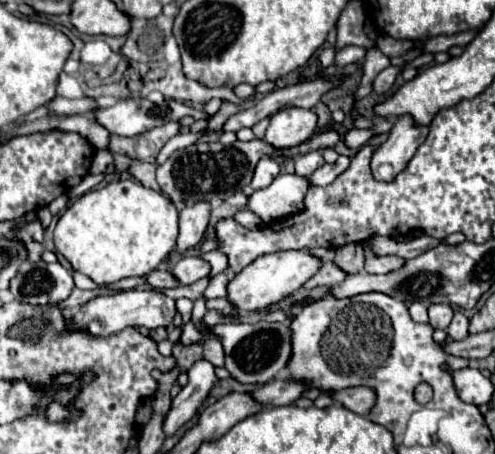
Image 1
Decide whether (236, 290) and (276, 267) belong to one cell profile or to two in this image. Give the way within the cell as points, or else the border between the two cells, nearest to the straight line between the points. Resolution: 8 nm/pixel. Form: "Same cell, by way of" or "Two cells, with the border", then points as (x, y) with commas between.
Same cell, by way of (255, 282)

